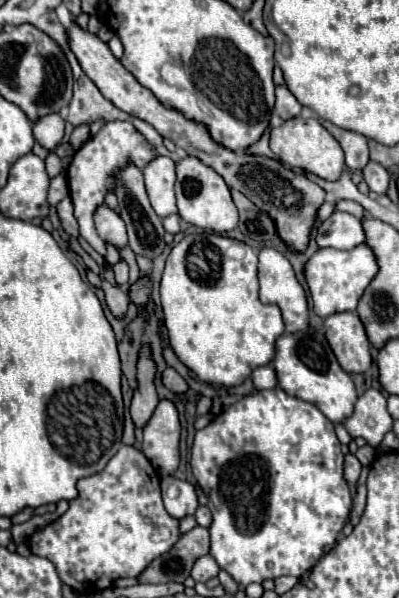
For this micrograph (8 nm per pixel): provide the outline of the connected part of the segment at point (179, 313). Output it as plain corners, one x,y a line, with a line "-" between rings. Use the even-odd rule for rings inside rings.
196,231
172,245
160,281
160,303
176,357
194,371
200,381
220,387
242,385
256,367
268,365
276,355
276,339
284,333
284,321
278,307
264,305
258,299
257,265
258,253
252,247
210,231

